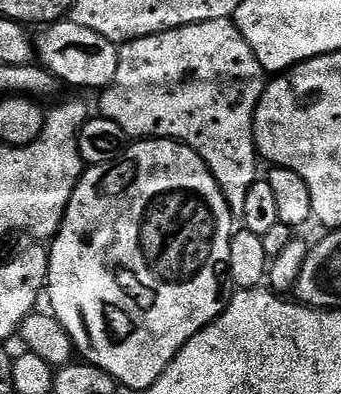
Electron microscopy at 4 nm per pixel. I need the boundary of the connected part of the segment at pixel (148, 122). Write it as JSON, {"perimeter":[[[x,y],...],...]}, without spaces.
{"perimeter":[[[215,19],[168,29],[124,42],[117,54],[119,67],[115,67],[115,79],[111,79],[111,83],[100,94],[100,116],[111,119],[111,123],[119,123],[126,138],[182,141],[194,149],[220,180],[230,211],[239,217],[247,201],[247,191],[258,176],[259,154],[257,144],[253,142],[253,112],[265,94],[267,74],[247,39],[240,34],[235,21]]]}

